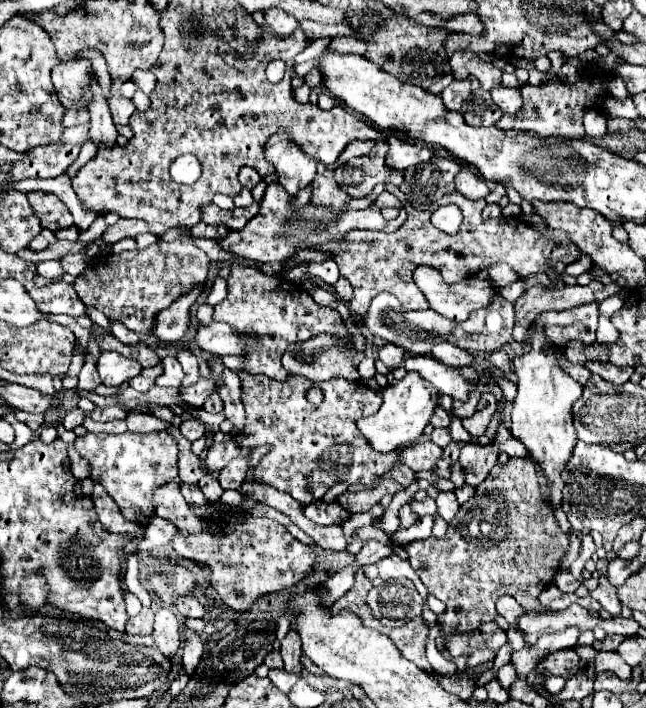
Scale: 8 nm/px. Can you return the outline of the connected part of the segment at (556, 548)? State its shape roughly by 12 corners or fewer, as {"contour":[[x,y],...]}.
{"contour":[[530,458],[404,546],[454,632],[540,610],[568,550]]}

